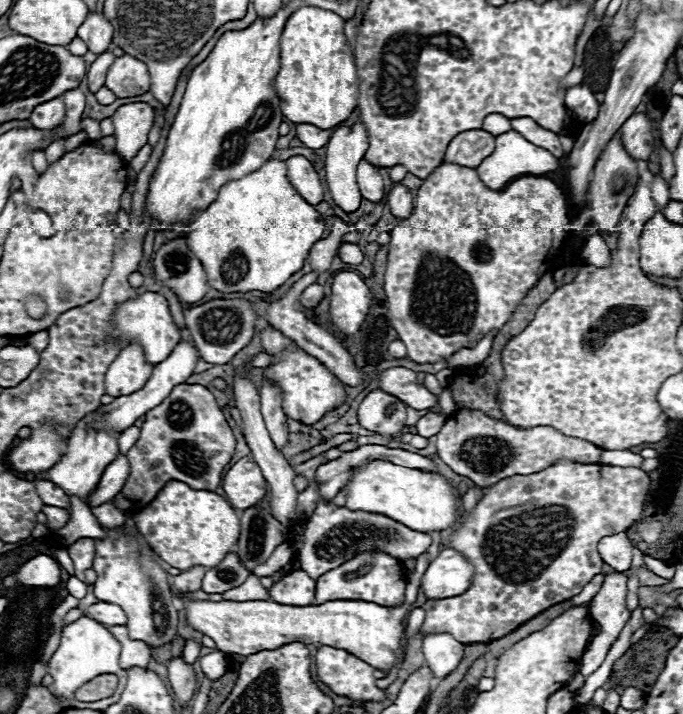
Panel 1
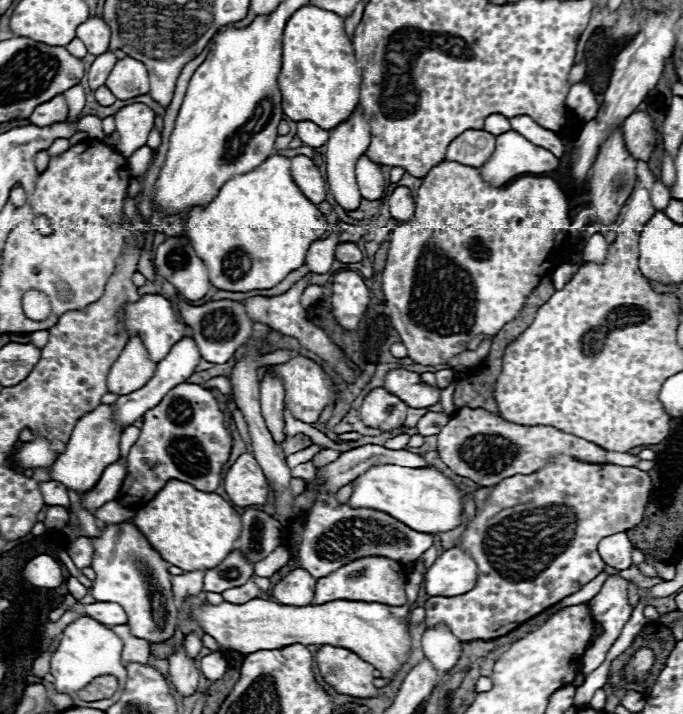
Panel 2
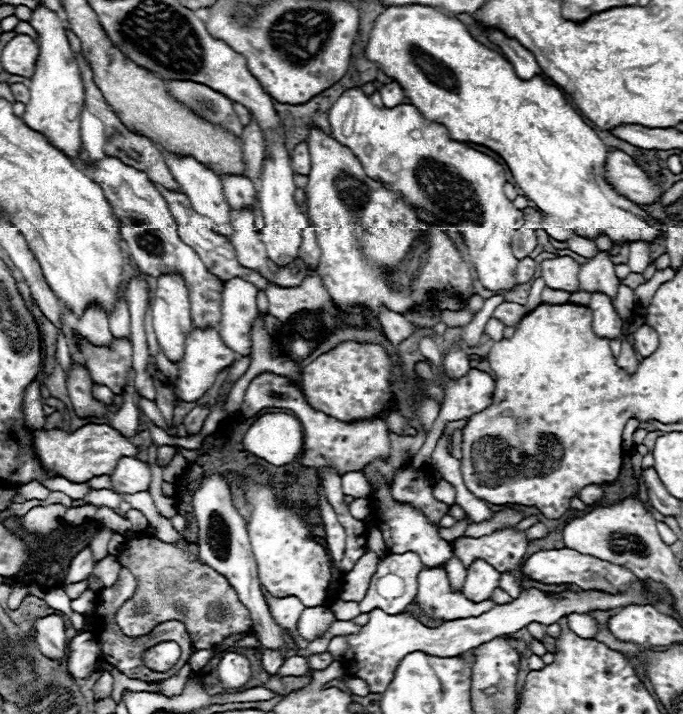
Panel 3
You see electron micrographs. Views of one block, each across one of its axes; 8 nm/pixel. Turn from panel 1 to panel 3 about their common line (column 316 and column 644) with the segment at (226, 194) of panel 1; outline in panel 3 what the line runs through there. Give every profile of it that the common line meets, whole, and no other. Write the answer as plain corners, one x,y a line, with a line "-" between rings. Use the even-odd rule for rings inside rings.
390,6
380,14
380,18
376,18
364,54
370,62
380,64
380,70
404,88
404,96
424,116
424,120
448,128
452,140
474,142
494,150
500,158
504,158
516,186
524,192
524,196
548,216
578,220
580,236
594,238
594,234
604,234
614,244
630,244
638,240
652,244
662,236
654,218
650,218
638,204
616,194
604,180
608,146
598,138
596,130
588,126
580,114
576,114
564,92
546,84
542,76
520,80
512,64
498,52
474,40
458,18
432,6

